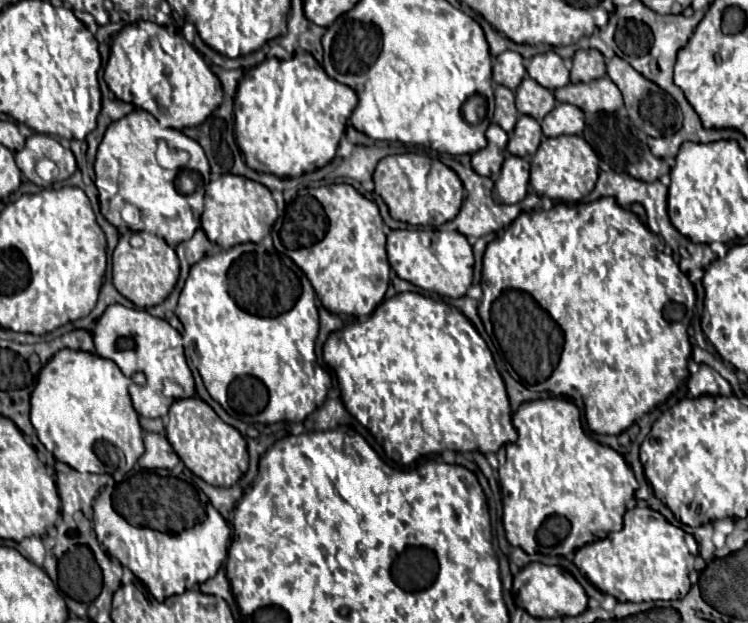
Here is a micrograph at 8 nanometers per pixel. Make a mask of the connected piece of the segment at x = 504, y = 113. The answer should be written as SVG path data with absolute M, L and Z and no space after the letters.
M495 86L495 114L493 122L497 122L507 134L513 132L517 122L517 108L515 108L515 94L505 86Z

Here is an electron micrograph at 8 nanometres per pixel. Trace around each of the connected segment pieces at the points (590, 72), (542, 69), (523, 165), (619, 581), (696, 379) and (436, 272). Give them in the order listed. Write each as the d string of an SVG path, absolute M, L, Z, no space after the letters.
M577 50L573 56L571 82L591 82L607 74L605 60L599 50Z
M553 50L533 56L527 62L527 74L547 90L557 90L569 82L569 70Z
M507 156L501 174L493 186L493 198L499 204L517 204L525 198L529 186L529 164L519 156Z
M643 504L625 512L625 524L619 532L615 532L615 536L585 544L581 550L577 550L573 562L579 568L579 572L587 576L603 594L611 594L619 602L649 602L683 598L689 592L689 572L694 570L698 554L698 544L691 534L669 524L659 512Z
M705 364L699 366L699 372L689 376L689 392L693 396L703 396L703 394L725 394L731 396L731 386L725 378L717 376L717 372Z
M393 230L387 236L387 256L399 278L449 298L465 296L473 280L473 248L463 234L441 230Z

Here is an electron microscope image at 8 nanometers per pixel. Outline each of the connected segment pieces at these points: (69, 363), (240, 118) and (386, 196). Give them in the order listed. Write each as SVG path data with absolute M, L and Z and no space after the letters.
M73 350L57 352L49 364L41 370L37 378L37 386L33 390L33 410L31 422L37 430L43 446L59 460L69 464L79 472L95 472L95 474L127 474L133 464L143 454L143 430L139 426L139 414L133 410L129 398L129 384L145 385L144 374L137 373L131 378L123 376L115 362L97 358L95 354L77 354Z
M295 54L291 60L267 58L239 82L234 102L235 138L249 168L295 178L333 160L347 116L355 106L357 94L329 78L311 54Z
M419 154L385 156L373 174L375 192L389 206L391 218L413 226L441 226L459 214L463 184L459 176L439 160Z

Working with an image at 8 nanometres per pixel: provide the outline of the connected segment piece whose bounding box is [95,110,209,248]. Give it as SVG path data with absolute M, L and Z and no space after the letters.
M133 110L131 114L123 116L121 120L115 120L97 150L95 160L95 186L99 190L99 204L101 214L117 228L123 226L121 220L121 208L125 204L135 204L141 210L141 226L139 230L157 234L169 242L169 246L177 246L185 240L189 240L195 230L199 228L199 220L193 216L191 206L187 204L185 196L175 190L175 170L165 170L155 160L157 142L167 140L169 148L173 150L185 150L191 156L191 170L209 174L209 162L205 158L205 152L201 146L197 146L195 140L185 136L179 130L163 128L159 122L145 110Z

